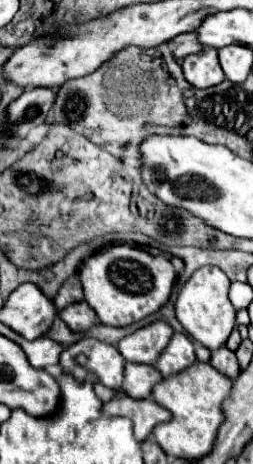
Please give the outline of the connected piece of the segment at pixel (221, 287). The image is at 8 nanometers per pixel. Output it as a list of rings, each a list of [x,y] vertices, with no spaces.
[[[202,267],[184,283],[176,299],[176,317],[192,339],[202,343],[206,349],[216,351],[224,347],[232,329],[236,327],[236,309],[228,299],[230,279],[220,267]]]

